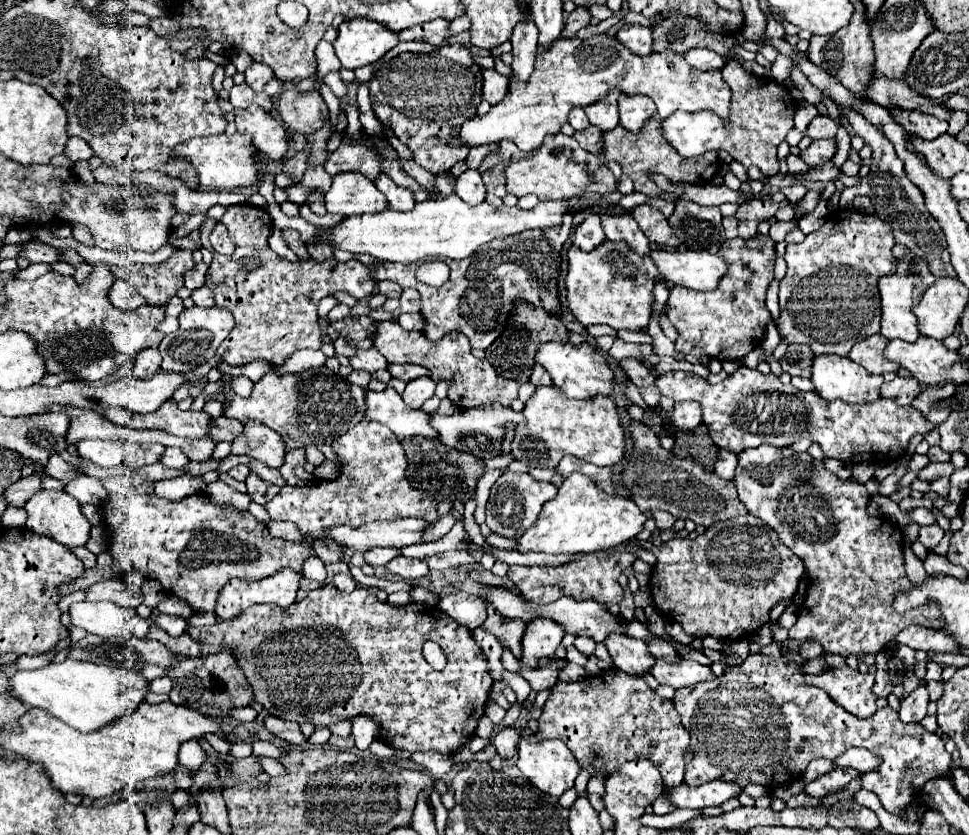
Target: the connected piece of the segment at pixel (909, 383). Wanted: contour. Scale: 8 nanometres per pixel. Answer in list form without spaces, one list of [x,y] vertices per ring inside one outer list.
[[[896,377],[890,383],[884,383],[880,389],[884,399],[894,399],[898,405],[912,405],[920,391],[920,383],[914,377]]]

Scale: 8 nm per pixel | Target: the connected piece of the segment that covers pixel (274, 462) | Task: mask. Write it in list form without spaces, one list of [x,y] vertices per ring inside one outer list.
[[[246,421],[240,437],[232,441],[234,455],[248,455],[262,461],[268,467],[278,469],[284,463],[284,441],[270,427],[260,421]]]

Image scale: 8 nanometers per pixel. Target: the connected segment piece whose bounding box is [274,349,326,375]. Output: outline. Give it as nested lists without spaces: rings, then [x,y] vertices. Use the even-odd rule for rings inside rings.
[[[302,349],[298,353],[294,353],[290,357],[290,361],[286,361],[282,367],[274,367],[274,371],[278,375],[284,373],[298,373],[298,371],[306,371],[306,369],[318,369],[326,363],[326,355],[318,349],[318,351],[310,351],[310,349]]]

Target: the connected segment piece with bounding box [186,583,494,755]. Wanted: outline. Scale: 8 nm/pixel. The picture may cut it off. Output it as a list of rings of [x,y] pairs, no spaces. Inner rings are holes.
[[[334,583],[322,585],[314,591],[308,593],[306,599],[292,603],[290,607],[278,607],[272,603],[262,603],[262,605],[252,605],[250,609],[246,609],[242,615],[238,615],[232,621],[218,621],[212,627],[188,627],[186,633],[190,633],[190,637],[194,637],[194,641],[202,641],[202,643],[224,643],[228,647],[232,647],[232,653],[236,657],[236,661],[240,663],[240,667],[244,669],[244,675],[248,679],[248,683],[254,689],[254,699],[258,703],[262,703],[266,707],[266,711],[270,711],[270,715],[274,717],[282,717],[282,719],[290,719],[296,723],[304,723],[306,719],[312,721],[316,727],[328,727],[334,721],[340,719],[354,719],[356,715],[372,715],[380,727],[382,733],[380,737],[390,743],[392,747],[400,747],[406,751],[442,751],[446,755],[452,755],[458,747],[462,747],[464,743],[470,741],[470,737],[474,735],[476,723],[478,719],[484,715],[484,705],[490,693],[490,687],[494,683],[494,679],[490,677],[490,669],[488,669],[488,659],[484,657],[484,651],[480,649],[480,645],[476,643],[476,639],[472,637],[472,633],[464,627],[458,625],[452,617],[448,617],[446,613],[442,613],[436,605],[418,605],[418,603],[408,603],[402,607],[394,607],[390,603],[380,603],[376,599],[376,593],[372,589],[354,589],[352,593],[340,593],[340,589],[336,589]],[[426,639],[436,641],[442,651],[446,653],[448,665],[442,671],[434,671],[428,661],[422,655],[422,643]]]

